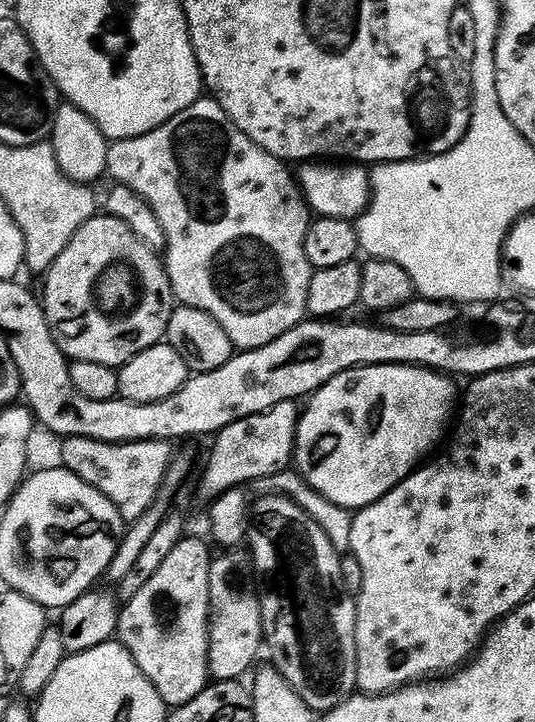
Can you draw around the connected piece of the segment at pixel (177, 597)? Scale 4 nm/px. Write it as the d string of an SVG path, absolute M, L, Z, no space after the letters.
M185 534L166 554L162 566L154 570L154 575L146 581L146 586L134 594L134 598L123 601L116 618L115 639L124 645L124 649L134 658L138 670L158 690L165 705L175 706L190 702L194 694L203 690L209 683L208 674L208 579L212 556L208 548L196 536Z

